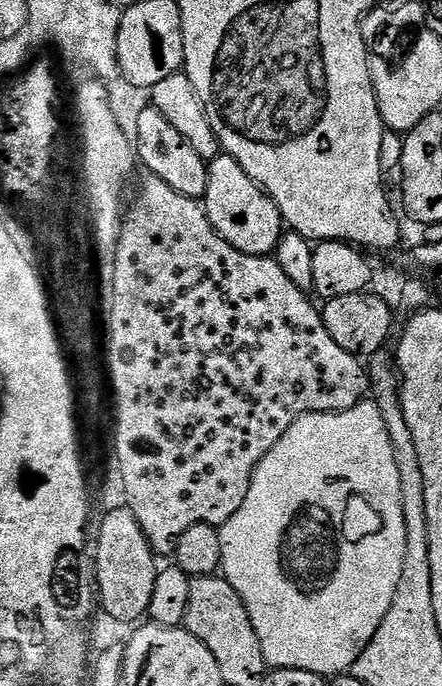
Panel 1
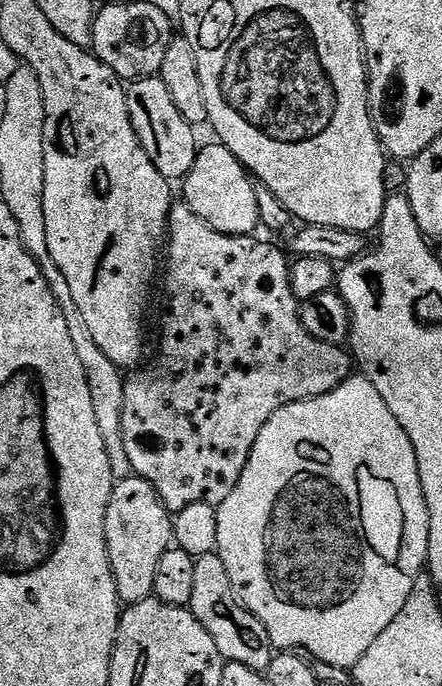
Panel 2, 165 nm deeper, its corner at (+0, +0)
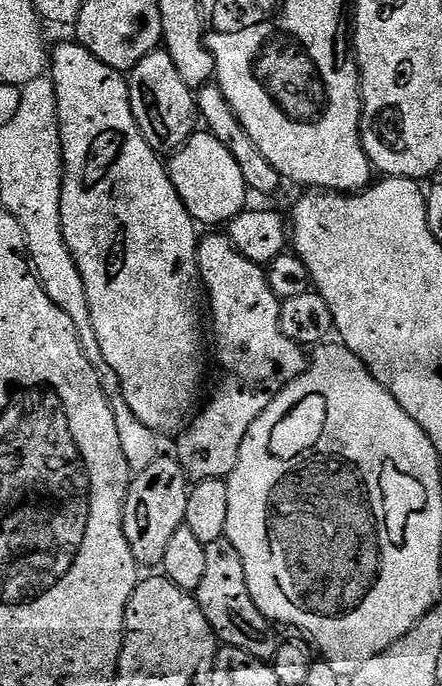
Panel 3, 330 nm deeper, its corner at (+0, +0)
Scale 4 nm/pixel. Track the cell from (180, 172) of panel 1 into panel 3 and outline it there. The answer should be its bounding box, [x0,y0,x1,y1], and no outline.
[127,50,198,154]

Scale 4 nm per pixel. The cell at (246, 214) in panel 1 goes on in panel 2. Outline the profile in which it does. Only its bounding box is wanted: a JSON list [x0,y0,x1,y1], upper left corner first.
[182,142,261,236]

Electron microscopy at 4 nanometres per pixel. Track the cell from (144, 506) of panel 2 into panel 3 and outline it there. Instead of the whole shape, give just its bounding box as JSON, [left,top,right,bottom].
[124,454,190,565]

